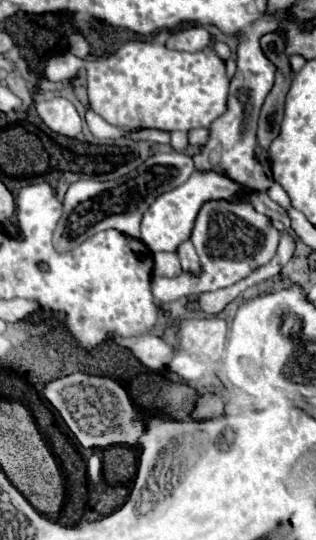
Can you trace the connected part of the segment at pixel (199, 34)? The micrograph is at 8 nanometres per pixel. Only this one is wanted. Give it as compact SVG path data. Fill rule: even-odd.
M190 27L184 31L176 31L166 41L168 49L176 51L200 51L210 43L210 33L206 27Z

